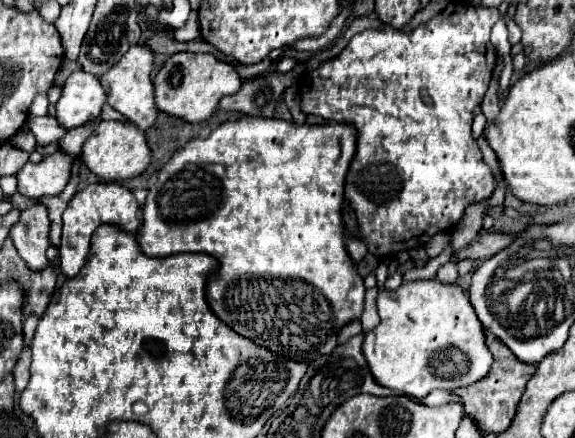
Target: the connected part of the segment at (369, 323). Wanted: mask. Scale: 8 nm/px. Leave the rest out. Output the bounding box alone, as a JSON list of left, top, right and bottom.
[360,288,380,332]

